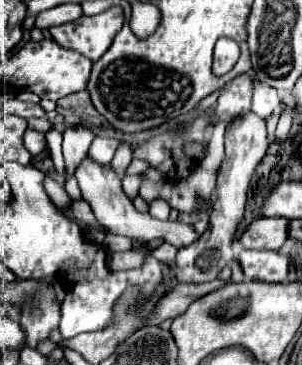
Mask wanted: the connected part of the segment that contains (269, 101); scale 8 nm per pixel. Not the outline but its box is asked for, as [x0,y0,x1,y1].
[252,80,278,118]

